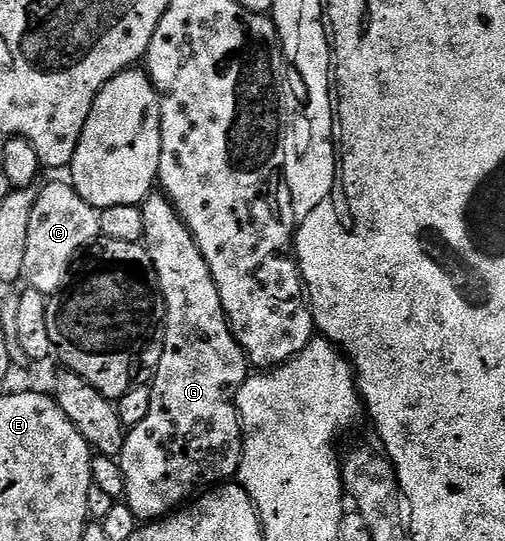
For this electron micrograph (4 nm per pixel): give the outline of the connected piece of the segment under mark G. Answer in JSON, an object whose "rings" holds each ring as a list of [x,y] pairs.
{"rings":[[[152,194],[144,201],[142,207],[144,210],[144,239],[142,243],[150,254],[152,265],[156,271],[156,280],[160,284],[160,295],[164,298],[164,319],[162,321],[164,349],[161,350],[160,361],[156,364],[156,377],[150,380],[152,389],[150,414],[146,414],[146,418],[142,418],[142,422],[138,422],[136,428],[127,429],[124,437],[124,449],[121,450],[118,459],[122,474],[126,478],[126,490],[124,491],[123,499],[130,506],[130,510],[134,510],[137,521],[155,522],[175,513],[181,505],[191,501],[201,490],[208,490],[213,486],[219,486],[231,481],[239,473],[240,463],[244,457],[244,432],[240,428],[240,412],[236,408],[236,395],[241,386],[248,381],[250,365],[248,363],[248,355],[242,350],[242,346],[236,340],[236,335],[232,332],[232,326],[229,324],[228,316],[224,312],[222,298],[218,296],[218,286],[212,277],[210,266],[206,264],[206,258],[202,256],[202,250],[196,245],[196,240],[190,234],[190,230],[184,225],[184,219],[176,213],[176,208],[172,205],[172,201],[163,194]]]}

